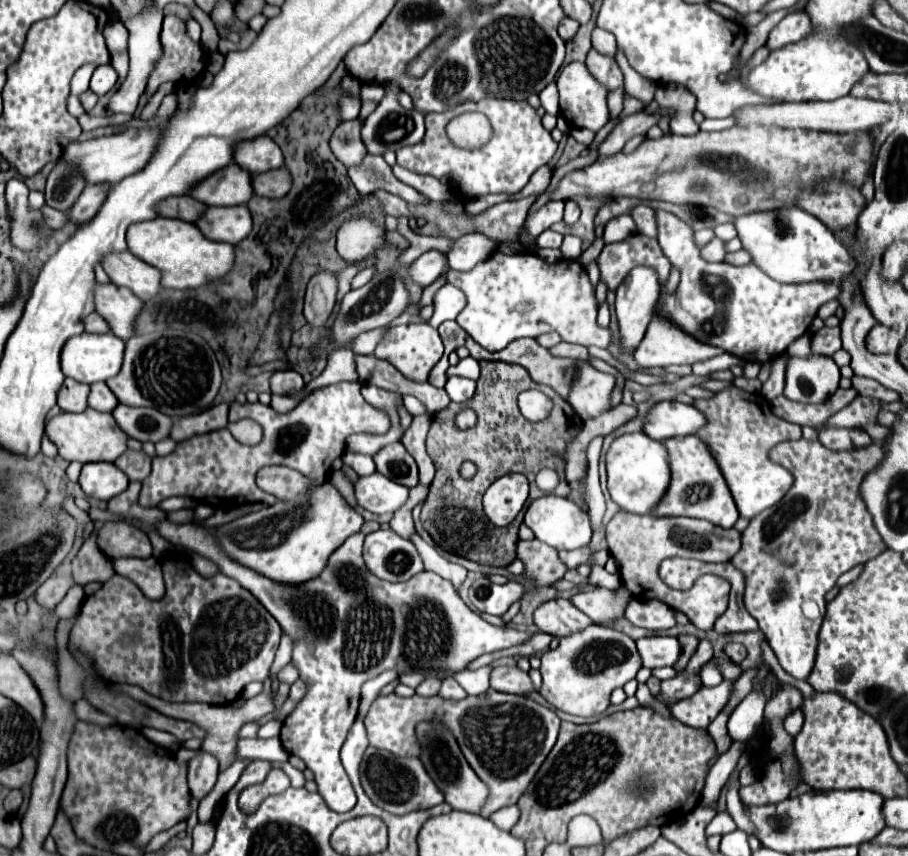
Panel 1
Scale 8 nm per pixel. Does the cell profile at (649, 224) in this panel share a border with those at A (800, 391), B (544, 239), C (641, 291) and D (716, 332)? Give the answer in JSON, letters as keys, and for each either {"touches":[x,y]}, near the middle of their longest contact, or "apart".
{"A":"apart","B":"apart","C":"apart","D":{"touches":[656,217]}}

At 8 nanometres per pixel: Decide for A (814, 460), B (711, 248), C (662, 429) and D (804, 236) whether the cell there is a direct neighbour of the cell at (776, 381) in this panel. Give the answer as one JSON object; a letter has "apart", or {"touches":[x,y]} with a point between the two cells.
{"A":"apart","B":"apart","C":"apart","D":"apart"}

